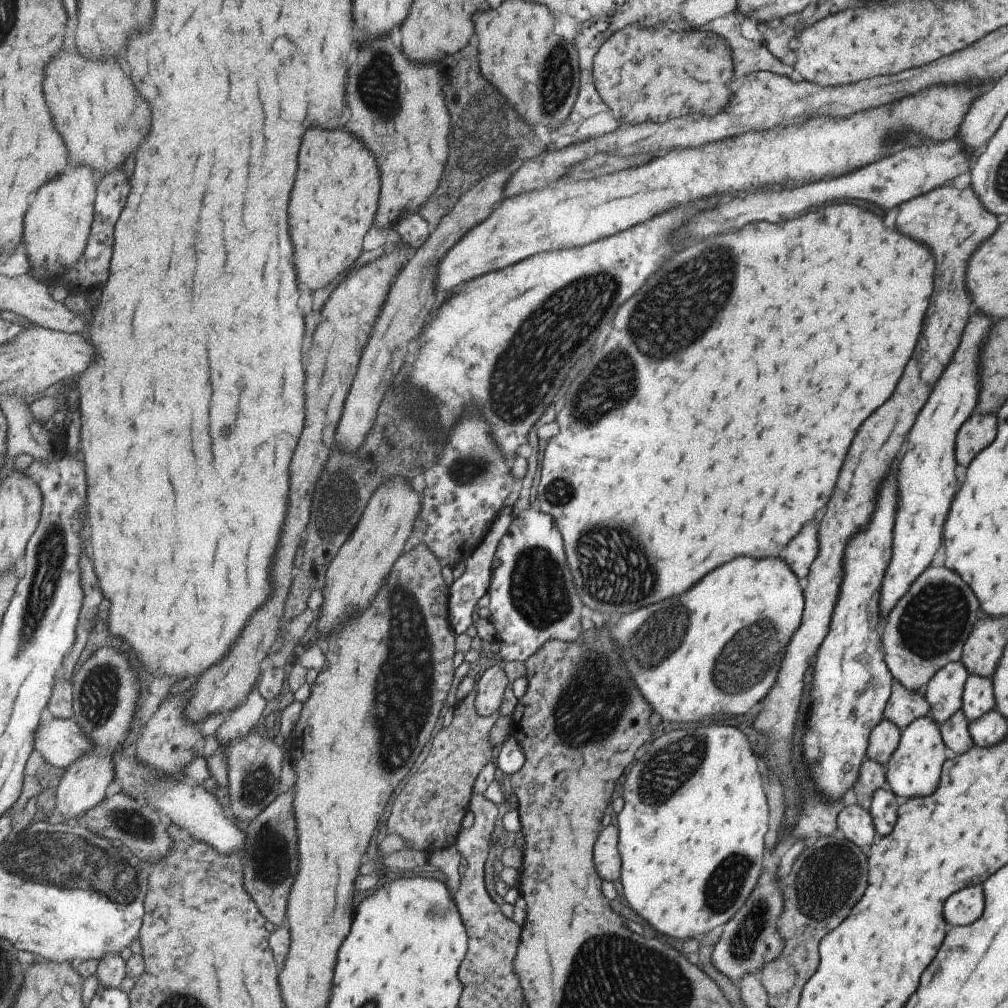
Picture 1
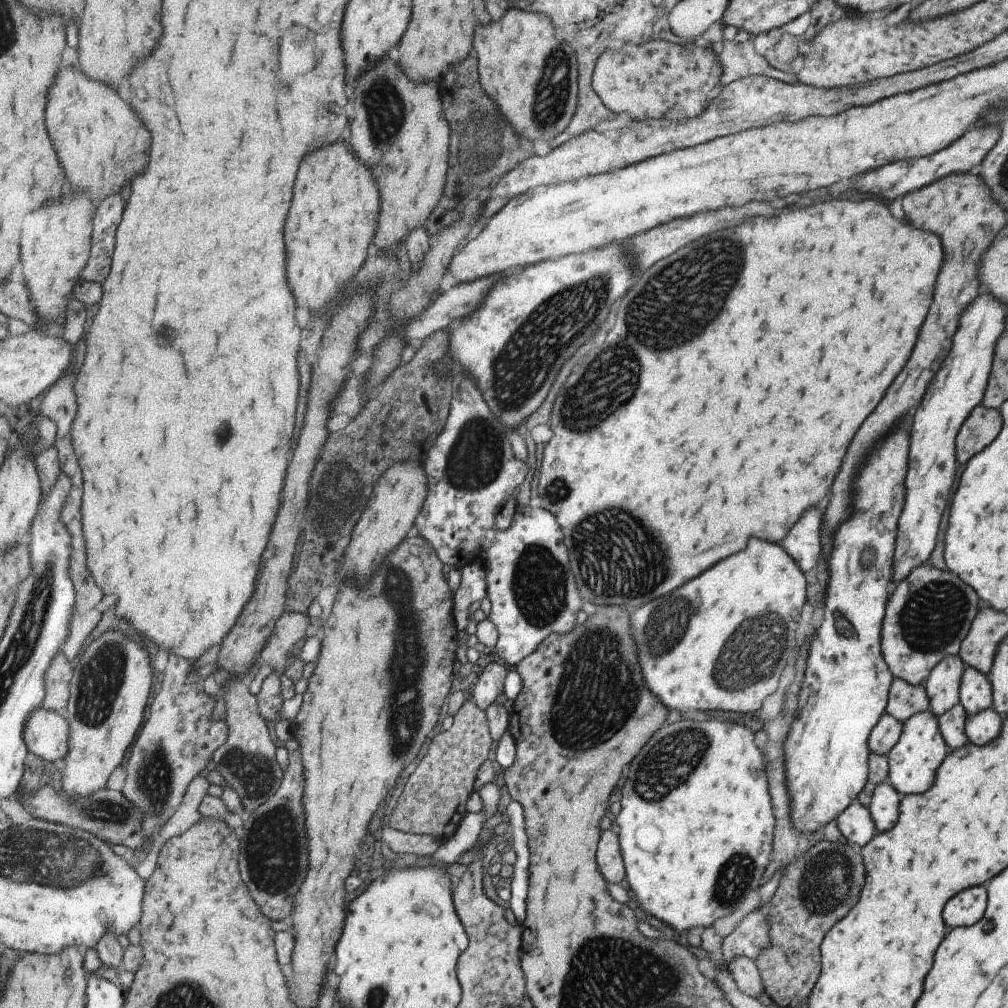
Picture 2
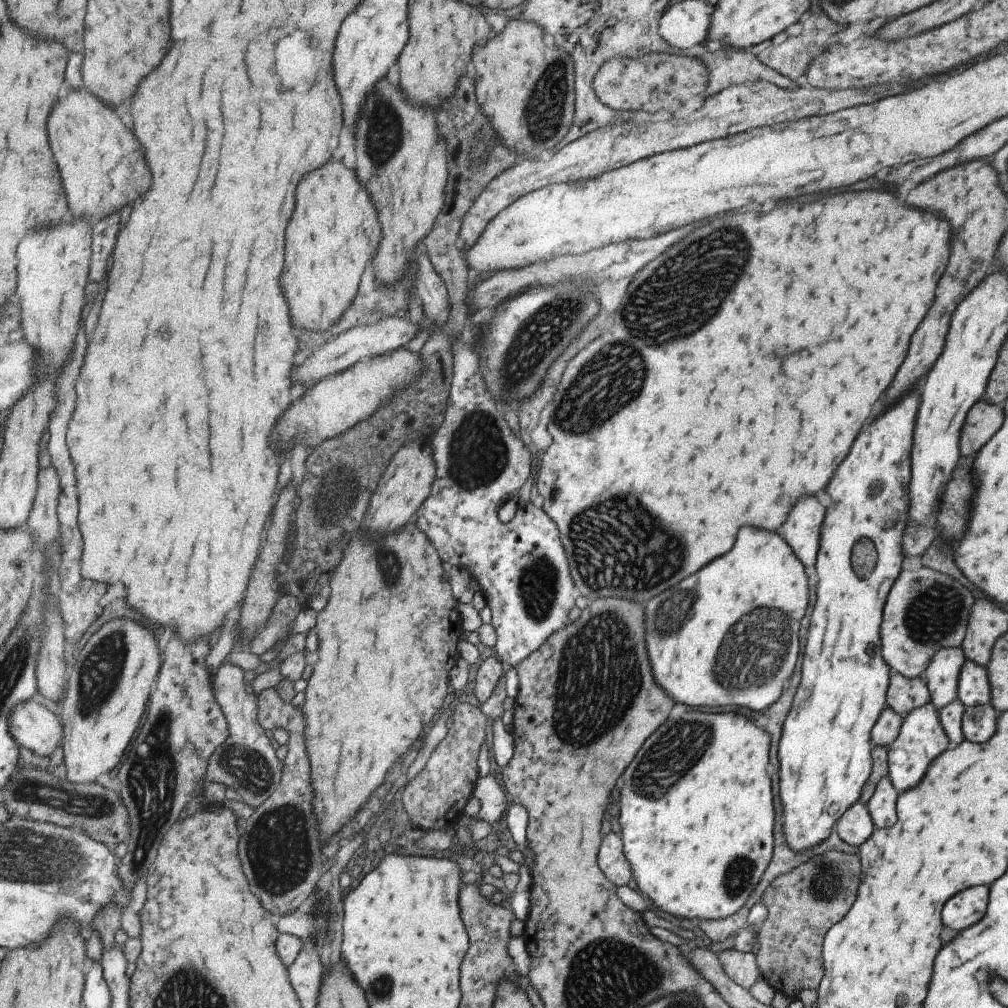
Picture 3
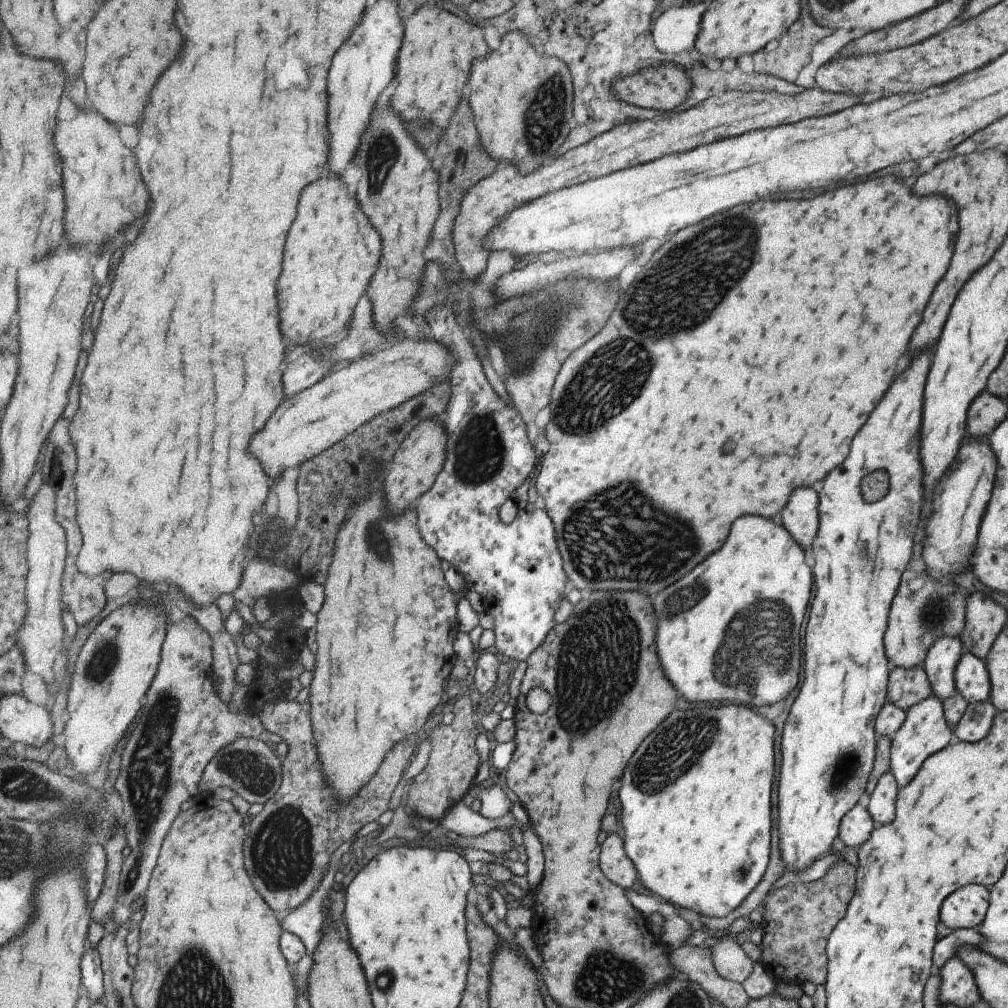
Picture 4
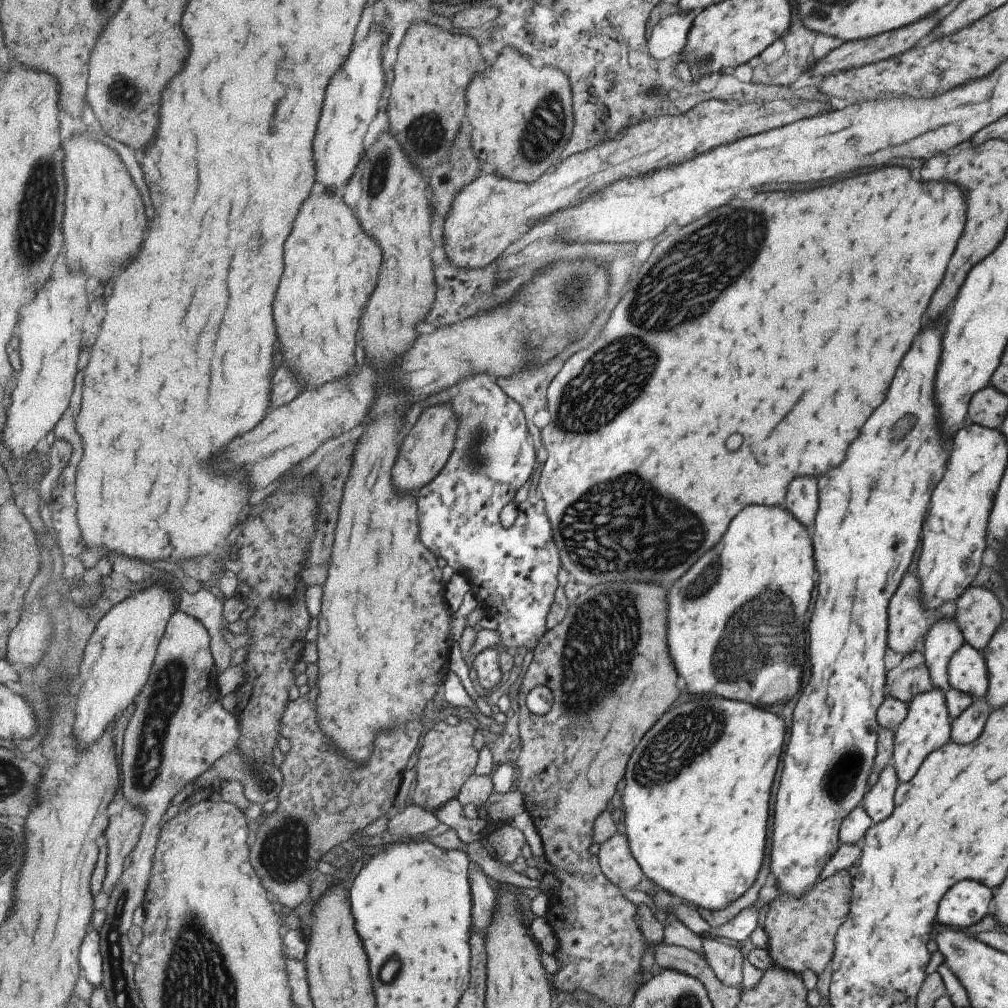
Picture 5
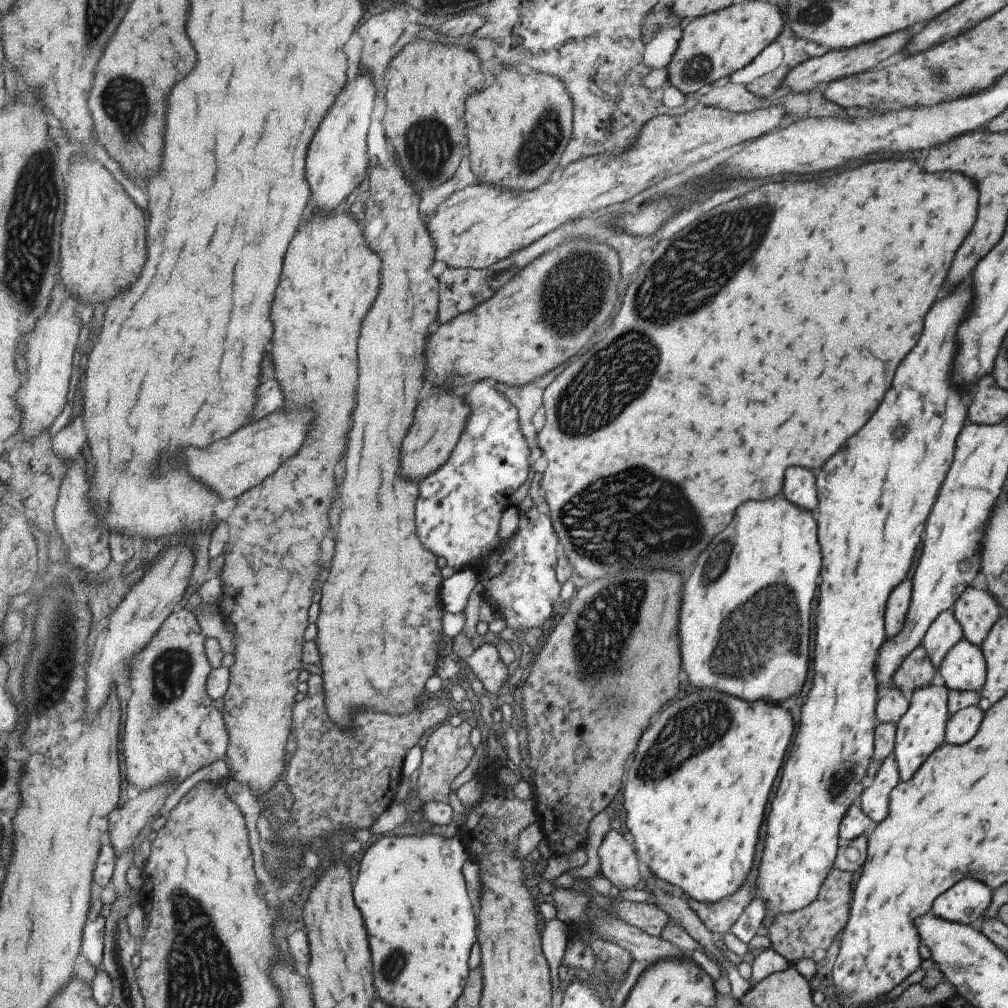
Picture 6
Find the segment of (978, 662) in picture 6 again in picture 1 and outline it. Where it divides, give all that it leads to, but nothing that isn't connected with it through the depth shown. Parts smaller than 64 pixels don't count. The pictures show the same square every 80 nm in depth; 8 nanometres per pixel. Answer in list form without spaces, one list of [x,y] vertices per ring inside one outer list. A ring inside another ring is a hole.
[[[968,673],[963,683],[960,706],[968,722],[974,721],[990,710],[994,710],[994,706],[990,679]]]

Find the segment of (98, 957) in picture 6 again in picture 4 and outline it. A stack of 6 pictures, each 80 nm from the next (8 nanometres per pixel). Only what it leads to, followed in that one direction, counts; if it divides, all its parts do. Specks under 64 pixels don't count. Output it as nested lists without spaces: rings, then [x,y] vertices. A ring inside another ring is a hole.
[[[87,946],[82,960],[82,976],[84,980],[84,991],[87,992],[89,1000],[103,1001],[104,989],[104,968],[98,947]]]

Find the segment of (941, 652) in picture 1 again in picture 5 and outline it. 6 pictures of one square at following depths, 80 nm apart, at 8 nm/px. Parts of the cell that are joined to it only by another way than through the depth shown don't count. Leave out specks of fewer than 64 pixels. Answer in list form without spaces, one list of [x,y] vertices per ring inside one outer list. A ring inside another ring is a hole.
[[[903,576],[901,584],[893,592],[887,608],[886,646],[893,652],[913,650],[915,640],[932,627],[937,619],[950,619],[935,611],[927,611],[920,600],[920,588],[916,576]]]

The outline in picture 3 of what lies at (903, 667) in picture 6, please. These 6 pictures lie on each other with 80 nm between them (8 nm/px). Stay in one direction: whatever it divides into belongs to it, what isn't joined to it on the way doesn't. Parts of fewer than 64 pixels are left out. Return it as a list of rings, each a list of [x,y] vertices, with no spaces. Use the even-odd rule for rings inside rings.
[[[891,672],[885,700],[886,706],[893,712],[905,716],[913,708],[929,701],[930,696],[923,677],[908,679],[902,674]]]

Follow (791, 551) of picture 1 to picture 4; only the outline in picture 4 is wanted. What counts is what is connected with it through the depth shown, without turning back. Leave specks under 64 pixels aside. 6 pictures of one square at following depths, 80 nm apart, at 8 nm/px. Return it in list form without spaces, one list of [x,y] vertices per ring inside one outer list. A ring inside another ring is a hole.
[[[795,488],[789,494],[783,512],[779,512],[779,520],[803,550],[809,548],[815,536],[817,516],[817,494],[813,488]]]

